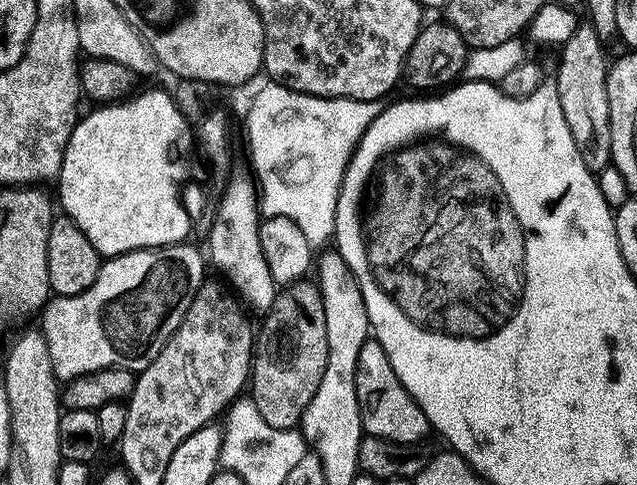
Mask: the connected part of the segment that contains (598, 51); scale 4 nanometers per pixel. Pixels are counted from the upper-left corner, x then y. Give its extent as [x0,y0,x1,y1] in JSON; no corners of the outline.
[555,22,612,176]

